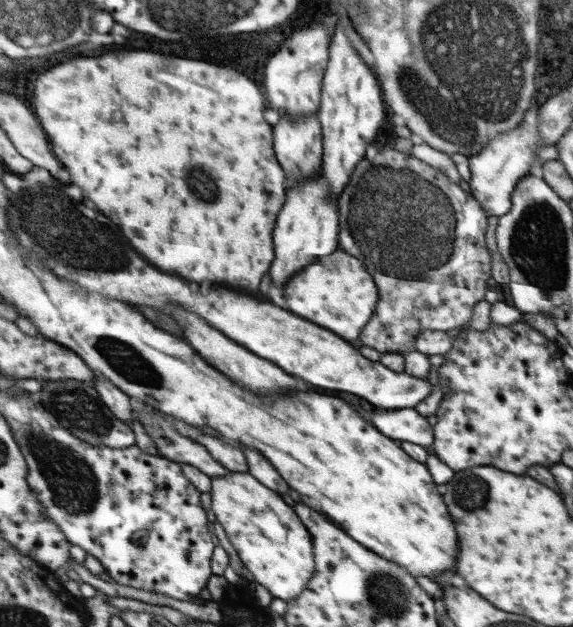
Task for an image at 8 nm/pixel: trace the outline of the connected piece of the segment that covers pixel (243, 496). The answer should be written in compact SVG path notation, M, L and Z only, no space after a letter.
M228 473L226 476L211 478L212 510L220 527L225 531L226 541L238 554L241 562L256 578L256 582L262 585L273 598L283 601L298 600L300 595L308 590L314 576L314 552L312 538L300 518L294 514L294 510L270 488L262 486L254 476L250 474Z

